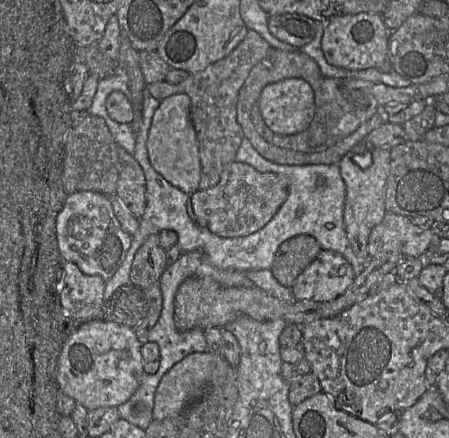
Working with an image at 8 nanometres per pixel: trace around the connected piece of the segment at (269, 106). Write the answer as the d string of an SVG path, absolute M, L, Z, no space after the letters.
M301 78L267 85L258 99L266 125L277 134L293 135L308 128L315 113L314 92Z

